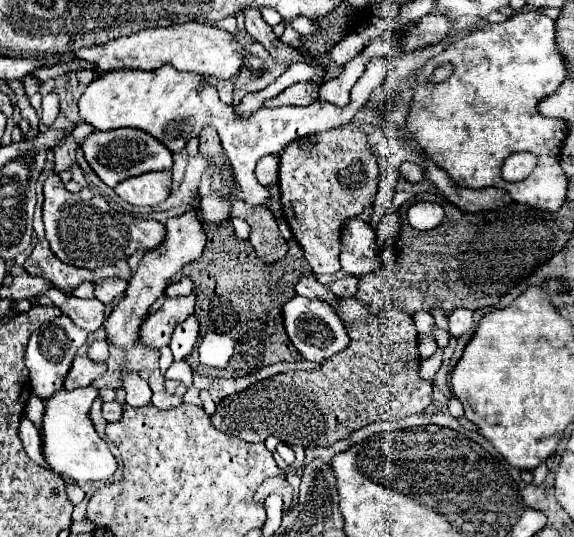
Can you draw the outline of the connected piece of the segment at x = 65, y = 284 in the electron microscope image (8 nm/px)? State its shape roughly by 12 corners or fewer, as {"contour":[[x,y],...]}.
{"contour":[[38,240],[23,268],[60,292],[100,278],[130,280],[128,260],[94,270],[64,264]]}

